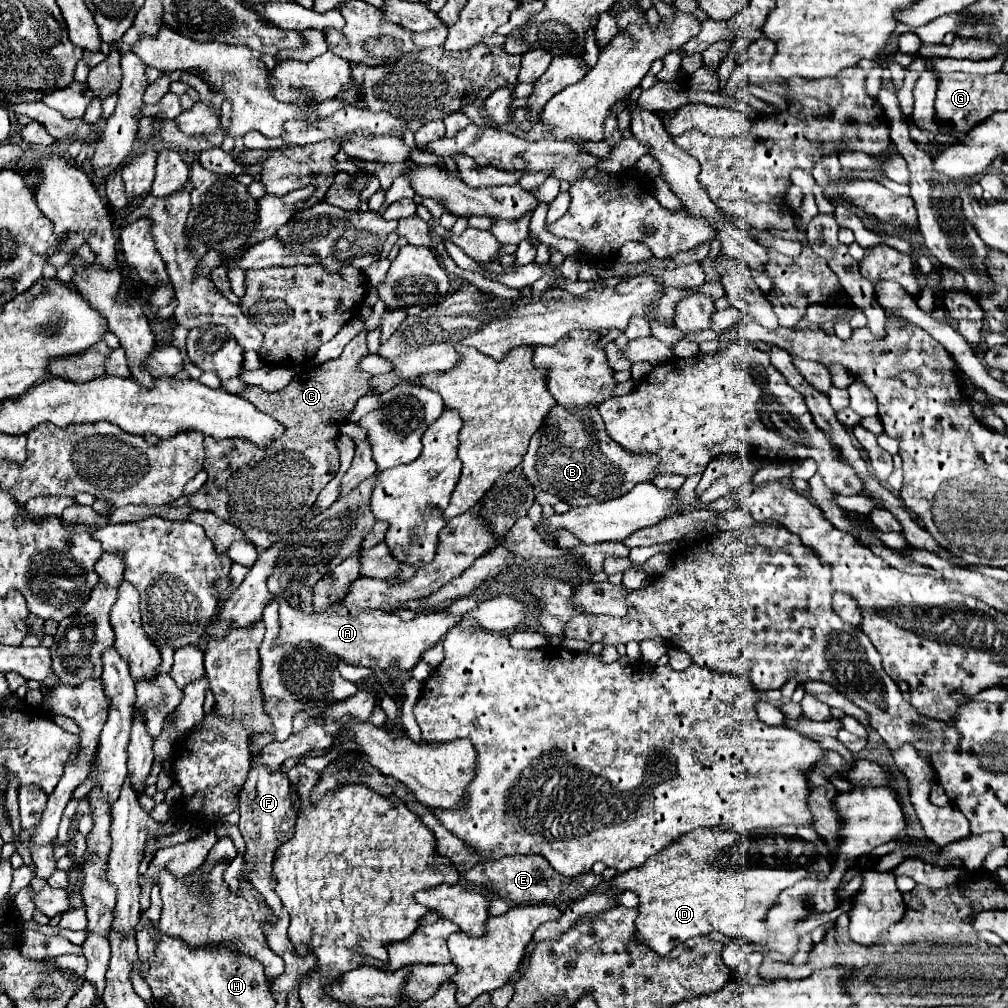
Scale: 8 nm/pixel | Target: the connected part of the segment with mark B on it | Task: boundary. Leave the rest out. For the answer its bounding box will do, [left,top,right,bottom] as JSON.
[522,406,656,506]

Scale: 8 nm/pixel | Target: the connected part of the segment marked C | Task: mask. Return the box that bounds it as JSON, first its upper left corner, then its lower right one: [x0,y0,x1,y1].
[188,332,370,548]

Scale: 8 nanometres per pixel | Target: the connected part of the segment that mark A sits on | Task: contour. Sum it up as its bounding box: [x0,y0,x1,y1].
[276,598,462,672]

